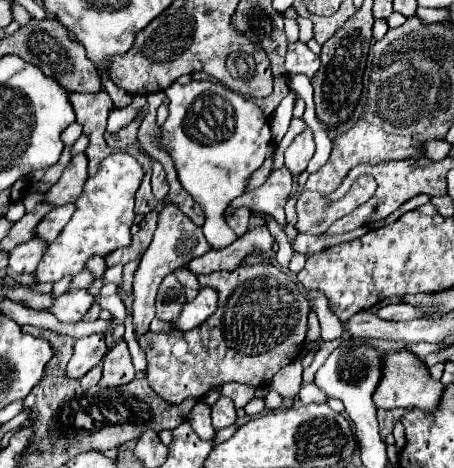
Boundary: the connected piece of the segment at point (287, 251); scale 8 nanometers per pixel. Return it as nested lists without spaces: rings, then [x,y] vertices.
[[[264,216],[264,222],[266,222],[266,226],[272,230],[274,238],[276,238],[276,240],[278,240],[278,244],[280,244],[280,250],[276,252],[276,260],[278,260],[278,264],[284,268],[284,266],[288,266],[288,264],[290,264],[290,258],[292,258],[294,250],[292,250],[292,246],[290,246],[290,242],[288,242],[286,234],[280,230],[280,226],[276,224],[276,220],[274,220],[274,218]]]

